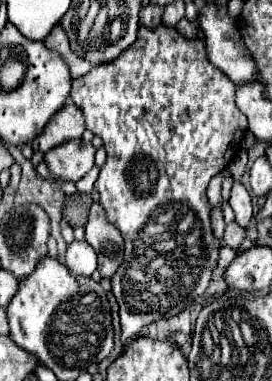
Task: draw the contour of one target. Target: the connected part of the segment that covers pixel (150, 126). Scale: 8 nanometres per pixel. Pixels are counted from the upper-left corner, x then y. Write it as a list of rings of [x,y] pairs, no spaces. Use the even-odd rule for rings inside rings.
[[[158,25],[156,29],[140,27],[138,39],[134,41],[134,45],[130,45],[130,49],[126,49],[126,53],[122,53],[122,57],[118,57],[116,61],[106,63],[106,65],[96,65],[88,75],[72,79],[70,97],[72,97],[74,105],[82,109],[86,129],[90,129],[94,135],[98,135],[104,141],[104,149],[106,149],[106,155],[108,155],[106,163],[100,169],[100,177],[96,181],[96,189],[100,193],[100,203],[106,209],[110,221],[120,229],[120,233],[124,237],[124,243],[126,243],[124,261],[122,261],[122,265],[118,267],[118,271],[112,277],[112,291],[114,291],[116,301],[120,305],[122,343],[128,343],[130,339],[134,339],[140,333],[140,329],[146,327],[148,323],[158,321],[162,317],[174,317],[176,313],[186,309],[194,299],[204,295],[204,291],[206,291],[206,287],[208,287],[208,283],[212,279],[212,271],[216,269],[216,261],[218,261],[220,243],[212,235],[210,203],[208,203],[208,197],[206,197],[206,189],[208,189],[210,179],[216,177],[220,171],[224,171],[228,167],[228,163],[232,161],[232,157],[238,153],[238,149],[242,145],[242,139],[246,135],[246,129],[248,129],[246,117],[234,105],[234,93],[236,93],[236,85],[218,67],[214,67],[208,61],[204,41],[200,41],[200,39],[188,41],[176,29],[170,29],[166,25]],[[142,169],[150,169],[150,183],[146,181],[146,175],[144,175]]]

